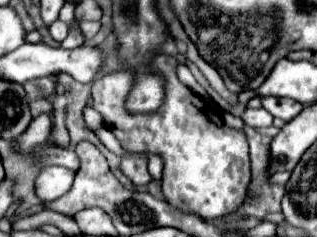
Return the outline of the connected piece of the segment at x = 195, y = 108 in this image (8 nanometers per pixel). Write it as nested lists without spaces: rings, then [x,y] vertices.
[[[159,54],[153,60],[153,68],[167,78],[167,94],[159,112],[139,116],[125,110],[123,104],[133,84],[127,72],[113,72],[93,82],[93,108],[103,114],[105,126],[117,136],[123,148],[153,152],[165,160],[163,194],[171,206],[183,212],[195,212],[205,220],[223,218],[239,210],[249,196],[251,162],[247,138],[243,132],[225,126],[213,102],[201,100],[179,82],[177,66],[177,58],[169,54]]]

